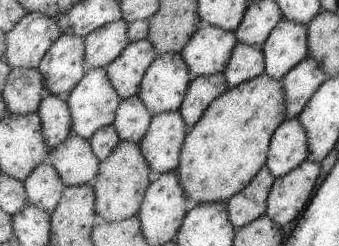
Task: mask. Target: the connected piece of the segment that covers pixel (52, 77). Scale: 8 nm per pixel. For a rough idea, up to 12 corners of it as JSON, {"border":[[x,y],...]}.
{"border":[[61,35],[38,69],[67,97],[87,74],[86,40]]}

